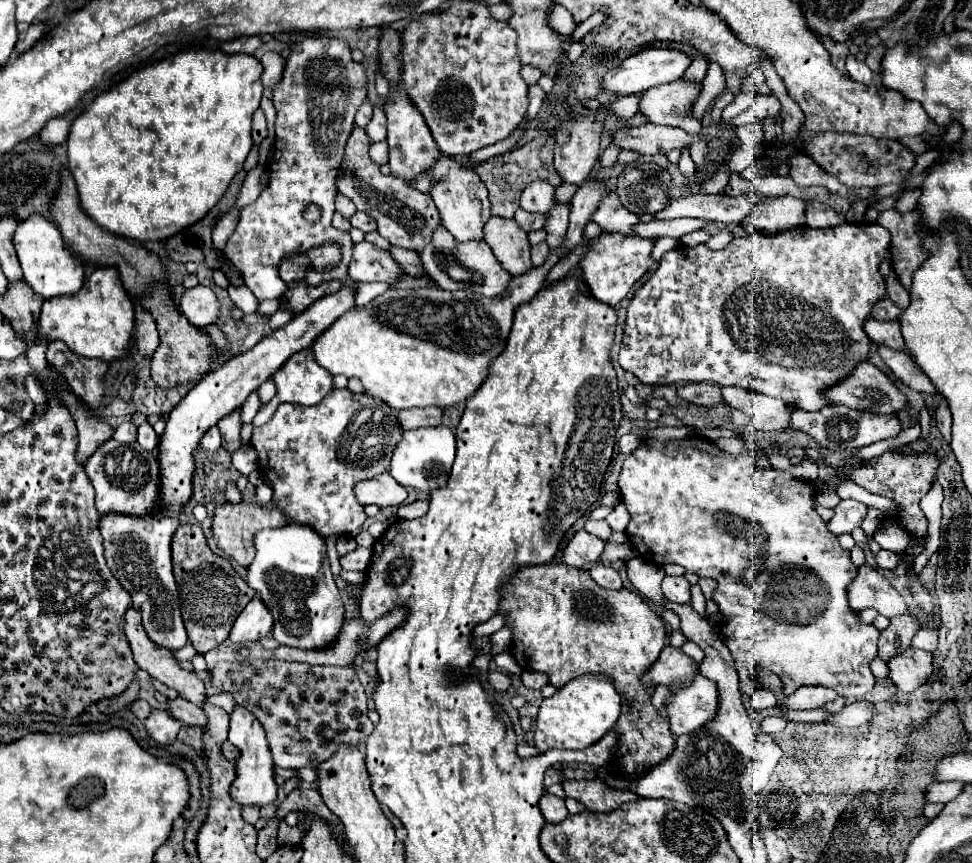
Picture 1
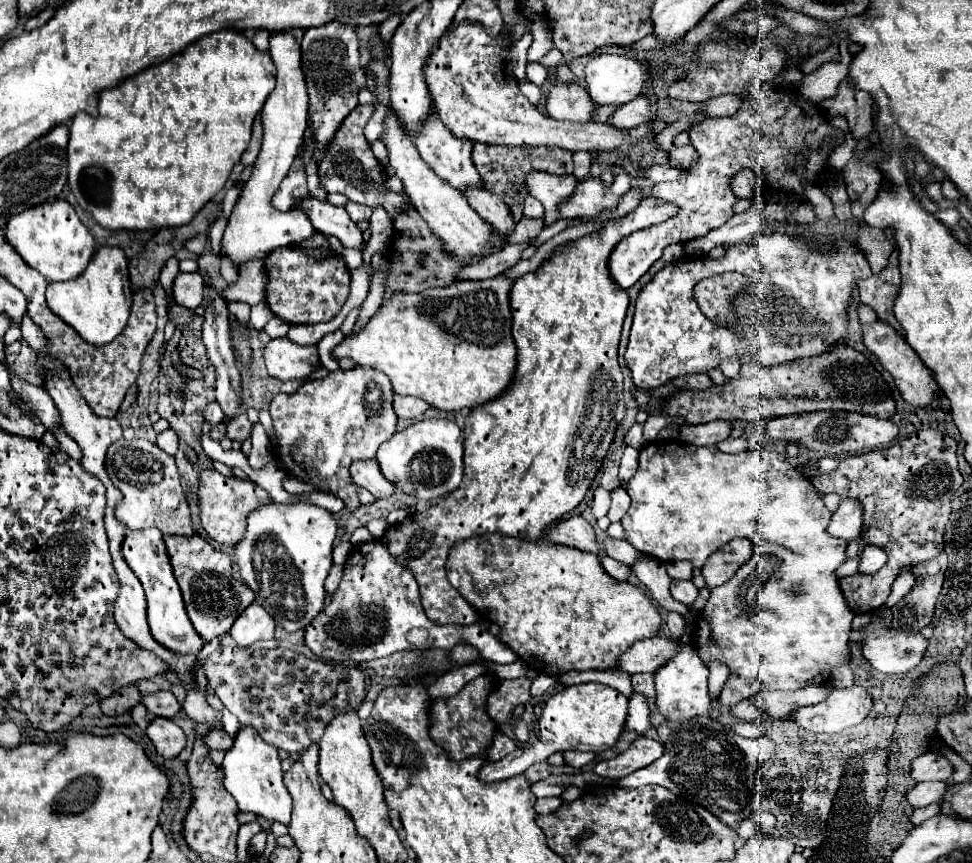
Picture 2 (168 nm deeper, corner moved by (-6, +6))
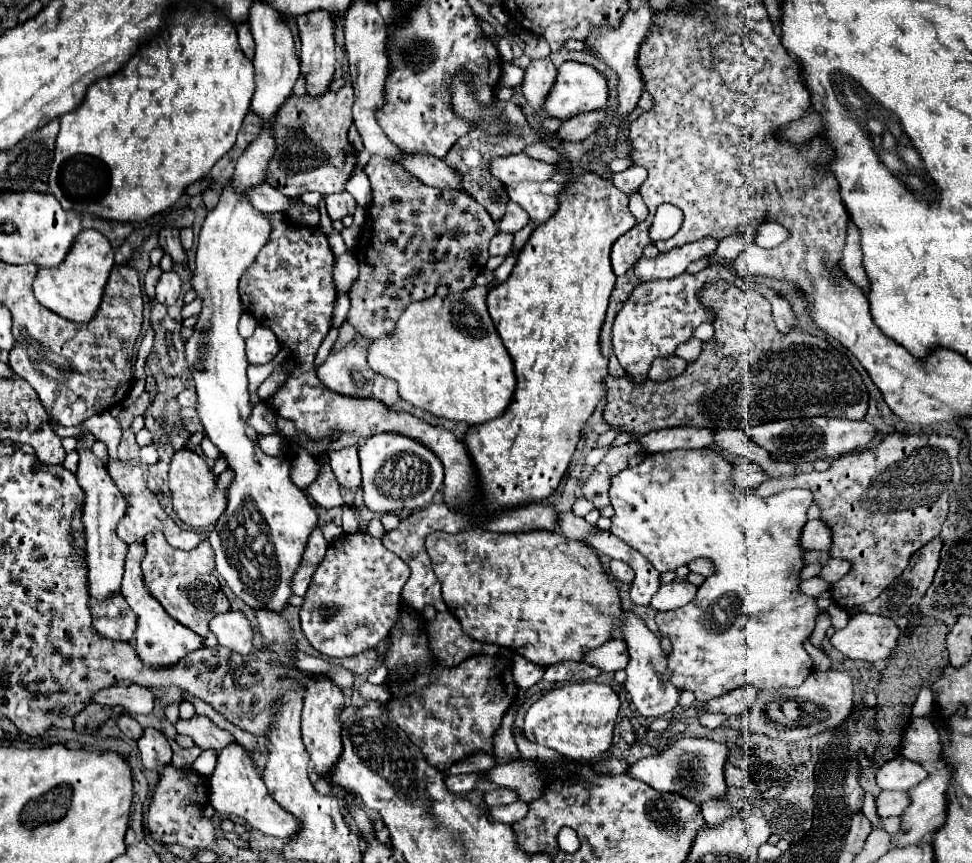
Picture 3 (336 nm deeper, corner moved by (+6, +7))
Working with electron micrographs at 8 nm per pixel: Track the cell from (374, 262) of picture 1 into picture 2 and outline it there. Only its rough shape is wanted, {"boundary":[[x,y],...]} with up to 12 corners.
{"boundary":[[306,196],[294,202],[314,228],[348,248],[362,248],[362,232],[344,208]]}

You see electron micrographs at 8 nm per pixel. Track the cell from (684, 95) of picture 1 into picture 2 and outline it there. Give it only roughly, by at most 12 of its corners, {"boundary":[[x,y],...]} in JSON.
{"boundary":[[634,98],[608,118],[612,128],[636,128],[652,120],[650,100]]}

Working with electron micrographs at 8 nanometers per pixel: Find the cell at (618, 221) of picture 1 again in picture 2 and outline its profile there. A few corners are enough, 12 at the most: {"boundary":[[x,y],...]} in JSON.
{"boundary":[[618,174],[606,188],[598,178],[580,180],[560,204],[562,218],[596,216],[616,208],[630,188]]}

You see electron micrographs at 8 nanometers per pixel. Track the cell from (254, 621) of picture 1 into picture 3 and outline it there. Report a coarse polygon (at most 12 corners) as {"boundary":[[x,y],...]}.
{"boundary":[[242,611],[210,621],[218,643],[240,655],[252,651],[254,631]]}

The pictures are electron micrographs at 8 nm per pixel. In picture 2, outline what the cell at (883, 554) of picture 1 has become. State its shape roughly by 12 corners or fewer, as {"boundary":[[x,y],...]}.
{"boundary":[[876,546],[860,552],[858,574],[874,574],[886,564],[886,554]]}

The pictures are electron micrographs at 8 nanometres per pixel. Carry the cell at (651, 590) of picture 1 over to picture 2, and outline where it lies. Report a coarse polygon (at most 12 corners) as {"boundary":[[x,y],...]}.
{"boundary":[[604,538],[604,552],[618,562],[638,560],[638,550],[626,540]]}

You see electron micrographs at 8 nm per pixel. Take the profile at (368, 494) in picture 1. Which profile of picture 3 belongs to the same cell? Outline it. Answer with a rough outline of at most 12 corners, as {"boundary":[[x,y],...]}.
{"boundary":[[358,447],[330,451],[330,467],[342,487],[360,489]]}

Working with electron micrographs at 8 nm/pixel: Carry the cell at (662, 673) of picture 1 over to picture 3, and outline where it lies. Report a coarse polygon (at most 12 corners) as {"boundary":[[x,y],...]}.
{"boundary":[[622,639],[588,651],[584,661],[614,673],[630,657]]}

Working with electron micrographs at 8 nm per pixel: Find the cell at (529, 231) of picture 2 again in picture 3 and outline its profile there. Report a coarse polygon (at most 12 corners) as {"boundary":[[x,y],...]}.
{"boundary":[[496,233],[490,241],[490,255],[506,257],[514,233]]}

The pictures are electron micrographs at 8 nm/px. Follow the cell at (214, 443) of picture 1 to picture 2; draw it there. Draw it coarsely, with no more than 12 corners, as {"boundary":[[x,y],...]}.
{"boundary":[[210,402],[204,418],[214,426],[222,422],[224,412],[218,402]]}

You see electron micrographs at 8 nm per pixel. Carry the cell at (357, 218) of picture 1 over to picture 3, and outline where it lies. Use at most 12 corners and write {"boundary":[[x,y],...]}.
{"boundary":[[350,193],[326,197],[330,219],[354,215],[356,201]]}

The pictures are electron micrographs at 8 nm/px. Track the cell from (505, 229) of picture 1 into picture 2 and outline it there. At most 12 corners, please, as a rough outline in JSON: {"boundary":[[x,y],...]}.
{"boundary":[[470,186],[470,206],[502,238],[514,230],[510,210],[496,194]]}

